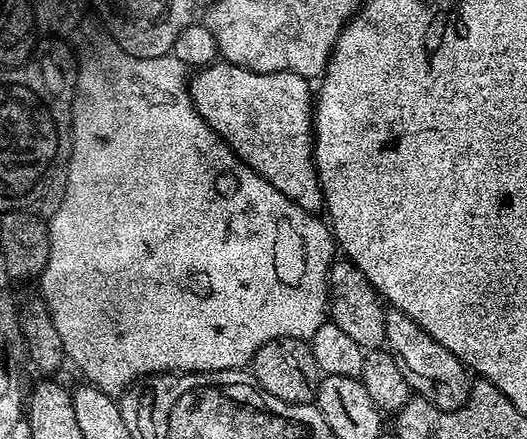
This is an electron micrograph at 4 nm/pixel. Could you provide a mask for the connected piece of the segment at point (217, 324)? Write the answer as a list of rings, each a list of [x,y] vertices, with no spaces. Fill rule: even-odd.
[[[168,53],[156,59],[138,59],[135,63],[127,63],[127,59],[123,59],[123,67],[111,67],[111,71],[115,71],[111,79],[119,79],[119,83],[111,83],[111,99],[73,99],[73,106],[79,110],[79,127],[83,127],[83,135],[79,135],[79,143],[71,143],[67,192],[55,216],[49,219],[51,244],[49,261],[41,276],[41,298],[53,317],[53,325],[57,325],[57,334],[61,336],[61,345],[65,345],[68,360],[79,366],[80,373],[87,378],[84,380],[90,386],[101,389],[106,395],[119,397],[132,381],[138,380],[135,379],[138,375],[154,377],[160,373],[238,371],[246,368],[257,349],[269,341],[310,341],[317,329],[321,329],[321,325],[329,319],[327,277],[337,255],[337,244],[330,226],[322,218],[319,220],[317,216],[310,215],[306,206],[289,201],[285,193],[273,189],[269,181],[246,167],[227,148],[223,138],[211,130],[211,126],[197,113],[189,90],[189,69],[177,61],[175,55]],[[87,107],[99,107],[99,111],[103,111],[103,107],[123,107],[123,123],[119,123],[119,119],[111,123],[111,119],[103,119],[103,115],[99,115],[99,119],[87,119]]]

